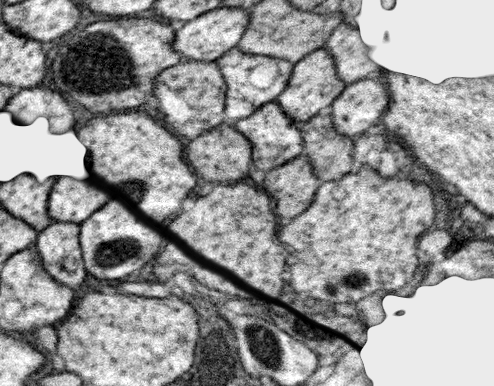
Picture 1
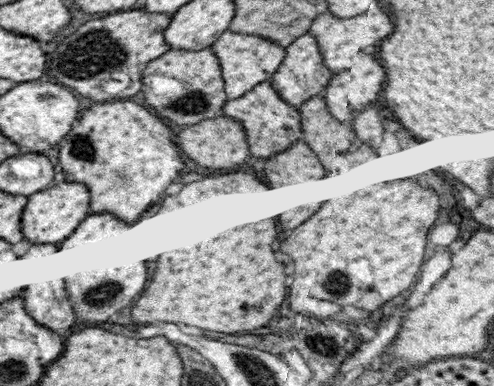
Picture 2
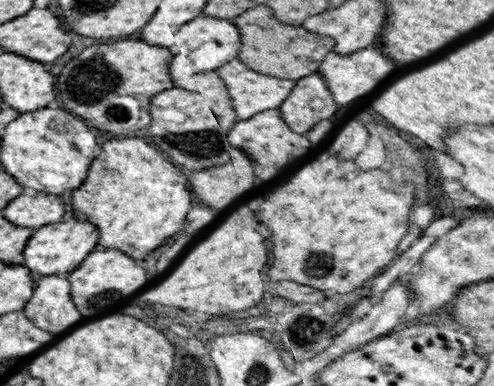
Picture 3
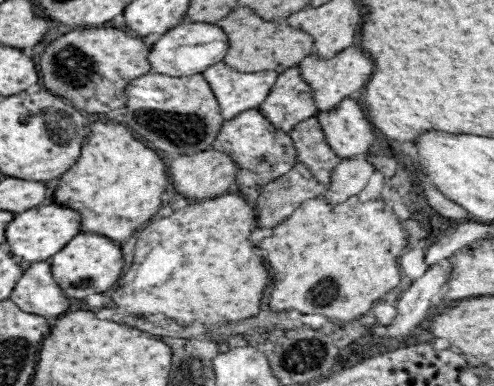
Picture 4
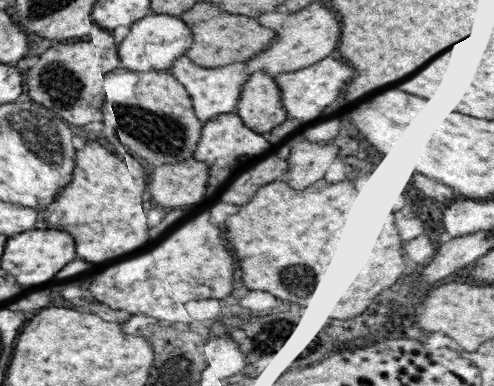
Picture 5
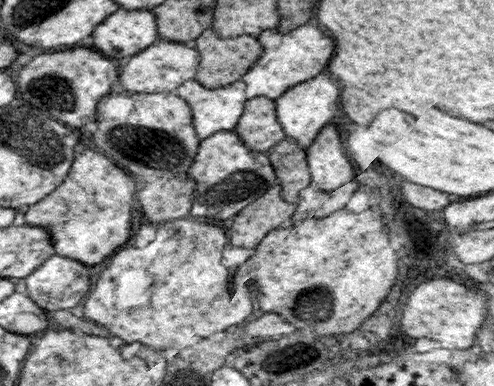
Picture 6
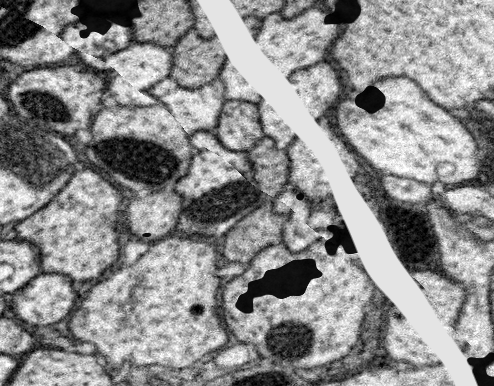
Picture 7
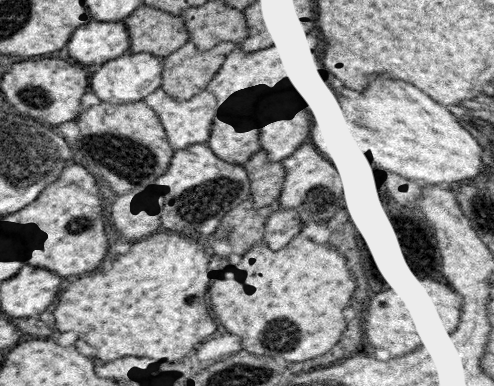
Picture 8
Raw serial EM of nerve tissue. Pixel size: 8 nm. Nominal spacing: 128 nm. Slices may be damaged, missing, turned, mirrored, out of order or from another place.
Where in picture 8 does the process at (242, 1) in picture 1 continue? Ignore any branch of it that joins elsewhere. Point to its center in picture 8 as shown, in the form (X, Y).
(161, 33)

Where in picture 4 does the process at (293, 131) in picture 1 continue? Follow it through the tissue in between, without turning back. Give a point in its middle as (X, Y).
(261, 153)

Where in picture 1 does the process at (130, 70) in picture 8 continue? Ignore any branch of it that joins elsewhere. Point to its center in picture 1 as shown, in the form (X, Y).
(215, 33)

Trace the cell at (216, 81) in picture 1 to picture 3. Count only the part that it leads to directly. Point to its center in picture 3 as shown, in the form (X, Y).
(199, 130)

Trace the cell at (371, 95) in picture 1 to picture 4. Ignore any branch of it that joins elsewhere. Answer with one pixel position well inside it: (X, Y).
(346, 132)

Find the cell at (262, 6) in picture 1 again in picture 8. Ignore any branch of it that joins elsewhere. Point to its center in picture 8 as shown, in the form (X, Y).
(184, 73)

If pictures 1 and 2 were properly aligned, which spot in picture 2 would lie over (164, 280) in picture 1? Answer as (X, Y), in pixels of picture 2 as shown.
(155, 316)

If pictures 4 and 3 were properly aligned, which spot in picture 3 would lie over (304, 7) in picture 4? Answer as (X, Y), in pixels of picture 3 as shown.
(313, 16)

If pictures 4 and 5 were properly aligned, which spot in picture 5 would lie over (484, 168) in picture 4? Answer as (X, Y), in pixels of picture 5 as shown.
(484, 150)

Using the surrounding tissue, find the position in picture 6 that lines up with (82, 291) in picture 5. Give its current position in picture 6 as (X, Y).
(88, 308)

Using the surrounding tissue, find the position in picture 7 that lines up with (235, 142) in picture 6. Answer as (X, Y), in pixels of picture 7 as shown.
(223, 135)

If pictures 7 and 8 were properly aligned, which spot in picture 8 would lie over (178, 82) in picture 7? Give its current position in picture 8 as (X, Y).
(180, 87)

